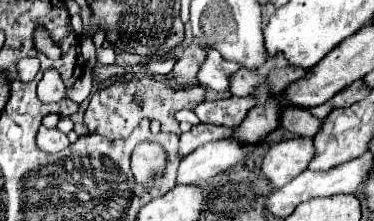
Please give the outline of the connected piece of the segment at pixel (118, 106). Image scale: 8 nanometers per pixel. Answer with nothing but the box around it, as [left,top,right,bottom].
[83,76,205,140]

